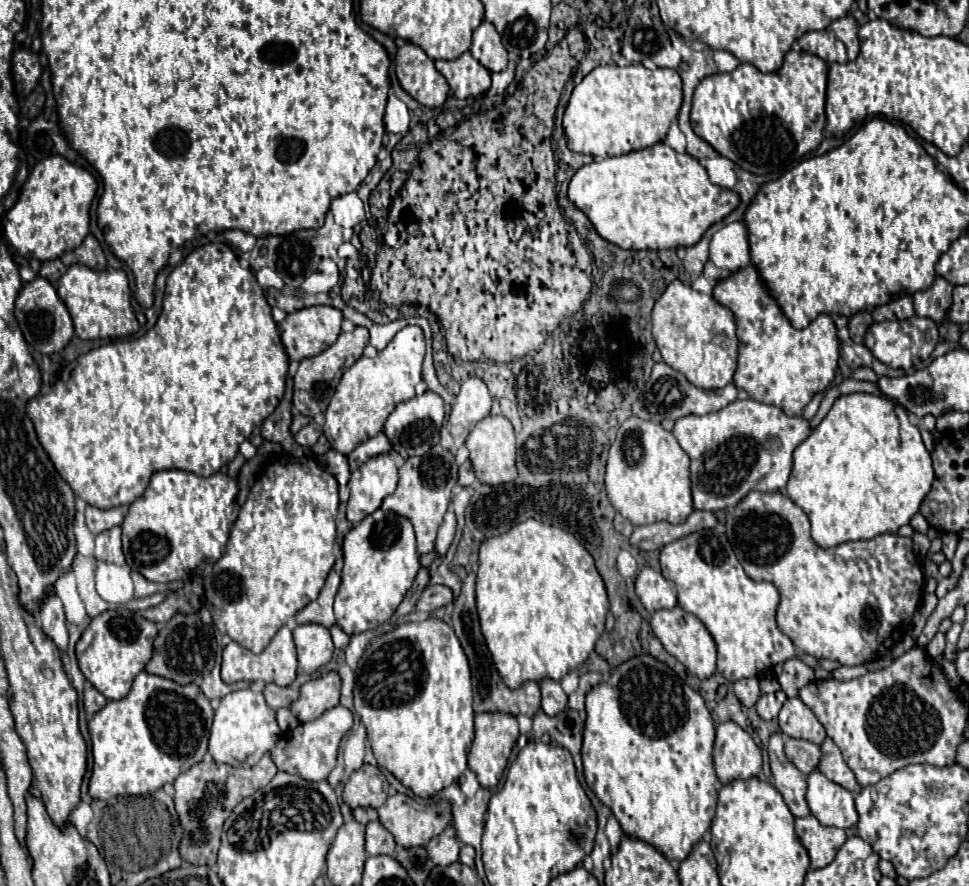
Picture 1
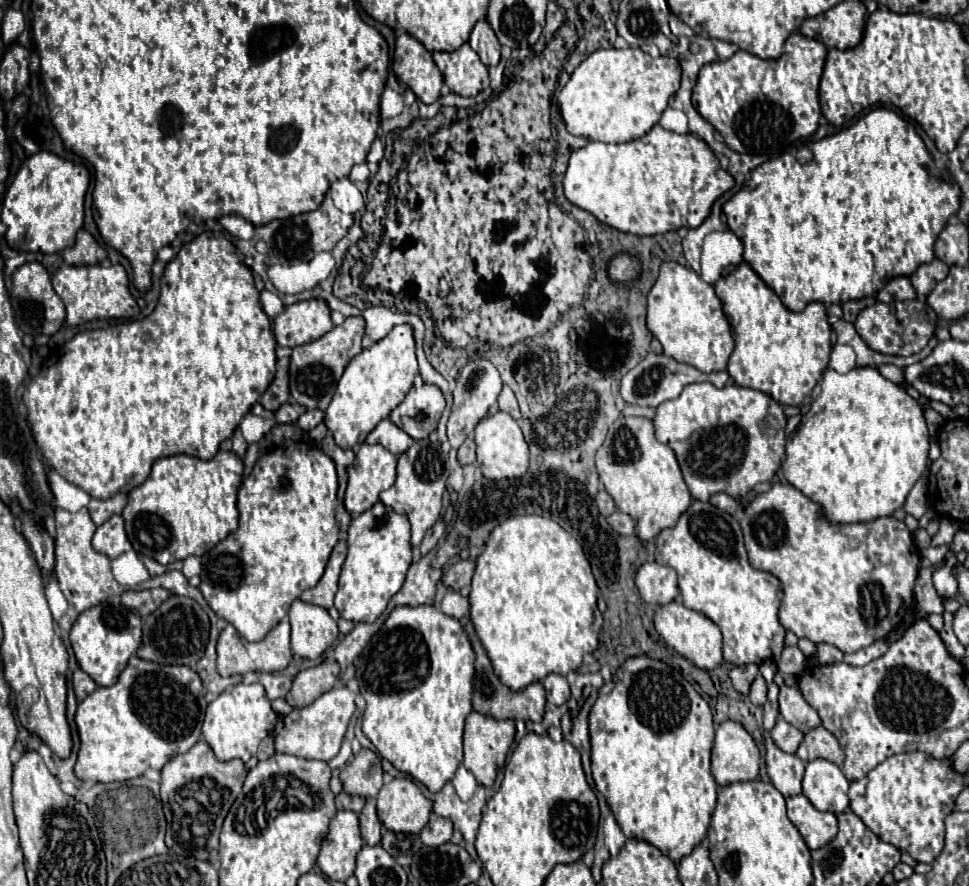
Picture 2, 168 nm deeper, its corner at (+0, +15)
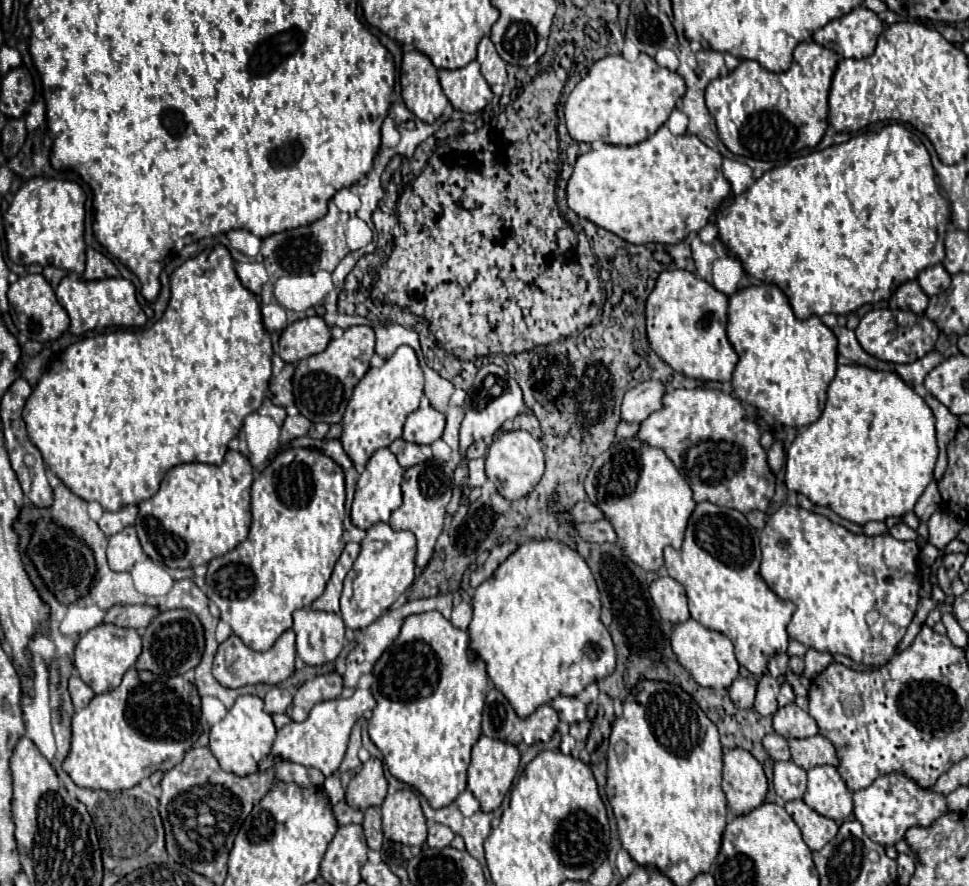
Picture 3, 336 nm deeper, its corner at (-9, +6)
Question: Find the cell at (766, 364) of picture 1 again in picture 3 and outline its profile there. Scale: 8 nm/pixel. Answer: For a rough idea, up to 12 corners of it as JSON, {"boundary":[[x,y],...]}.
{"boundary":[[773,284],[729,296],[733,394],[819,418],[837,338]]}

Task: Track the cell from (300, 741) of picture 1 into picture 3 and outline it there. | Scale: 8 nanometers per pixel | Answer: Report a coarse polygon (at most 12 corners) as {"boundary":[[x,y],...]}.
{"boundary":[[369,690],[321,702],[277,732],[273,756],[339,770]]}

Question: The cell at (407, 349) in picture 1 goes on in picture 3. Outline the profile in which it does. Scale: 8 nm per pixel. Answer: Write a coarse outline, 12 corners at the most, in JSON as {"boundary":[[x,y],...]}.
{"boundary":[[411,346],[369,368],[341,420],[363,468],[403,432],[423,396]]}

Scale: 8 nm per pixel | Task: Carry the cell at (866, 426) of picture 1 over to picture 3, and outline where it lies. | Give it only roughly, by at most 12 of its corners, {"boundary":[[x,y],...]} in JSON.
{"boundary":[[837,366],[785,484],[849,522],[915,508],[935,418],[893,372]]}

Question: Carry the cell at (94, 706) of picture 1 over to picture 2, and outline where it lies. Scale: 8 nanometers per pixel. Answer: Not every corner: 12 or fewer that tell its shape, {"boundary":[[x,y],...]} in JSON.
{"boundary":[[82,669],[72,675],[76,699],[88,697],[96,683]]}

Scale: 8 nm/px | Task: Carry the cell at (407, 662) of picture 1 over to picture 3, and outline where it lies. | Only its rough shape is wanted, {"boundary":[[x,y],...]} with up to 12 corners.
{"boundary":[[411,614],[369,736],[431,806],[467,788],[489,688],[469,634]]}

